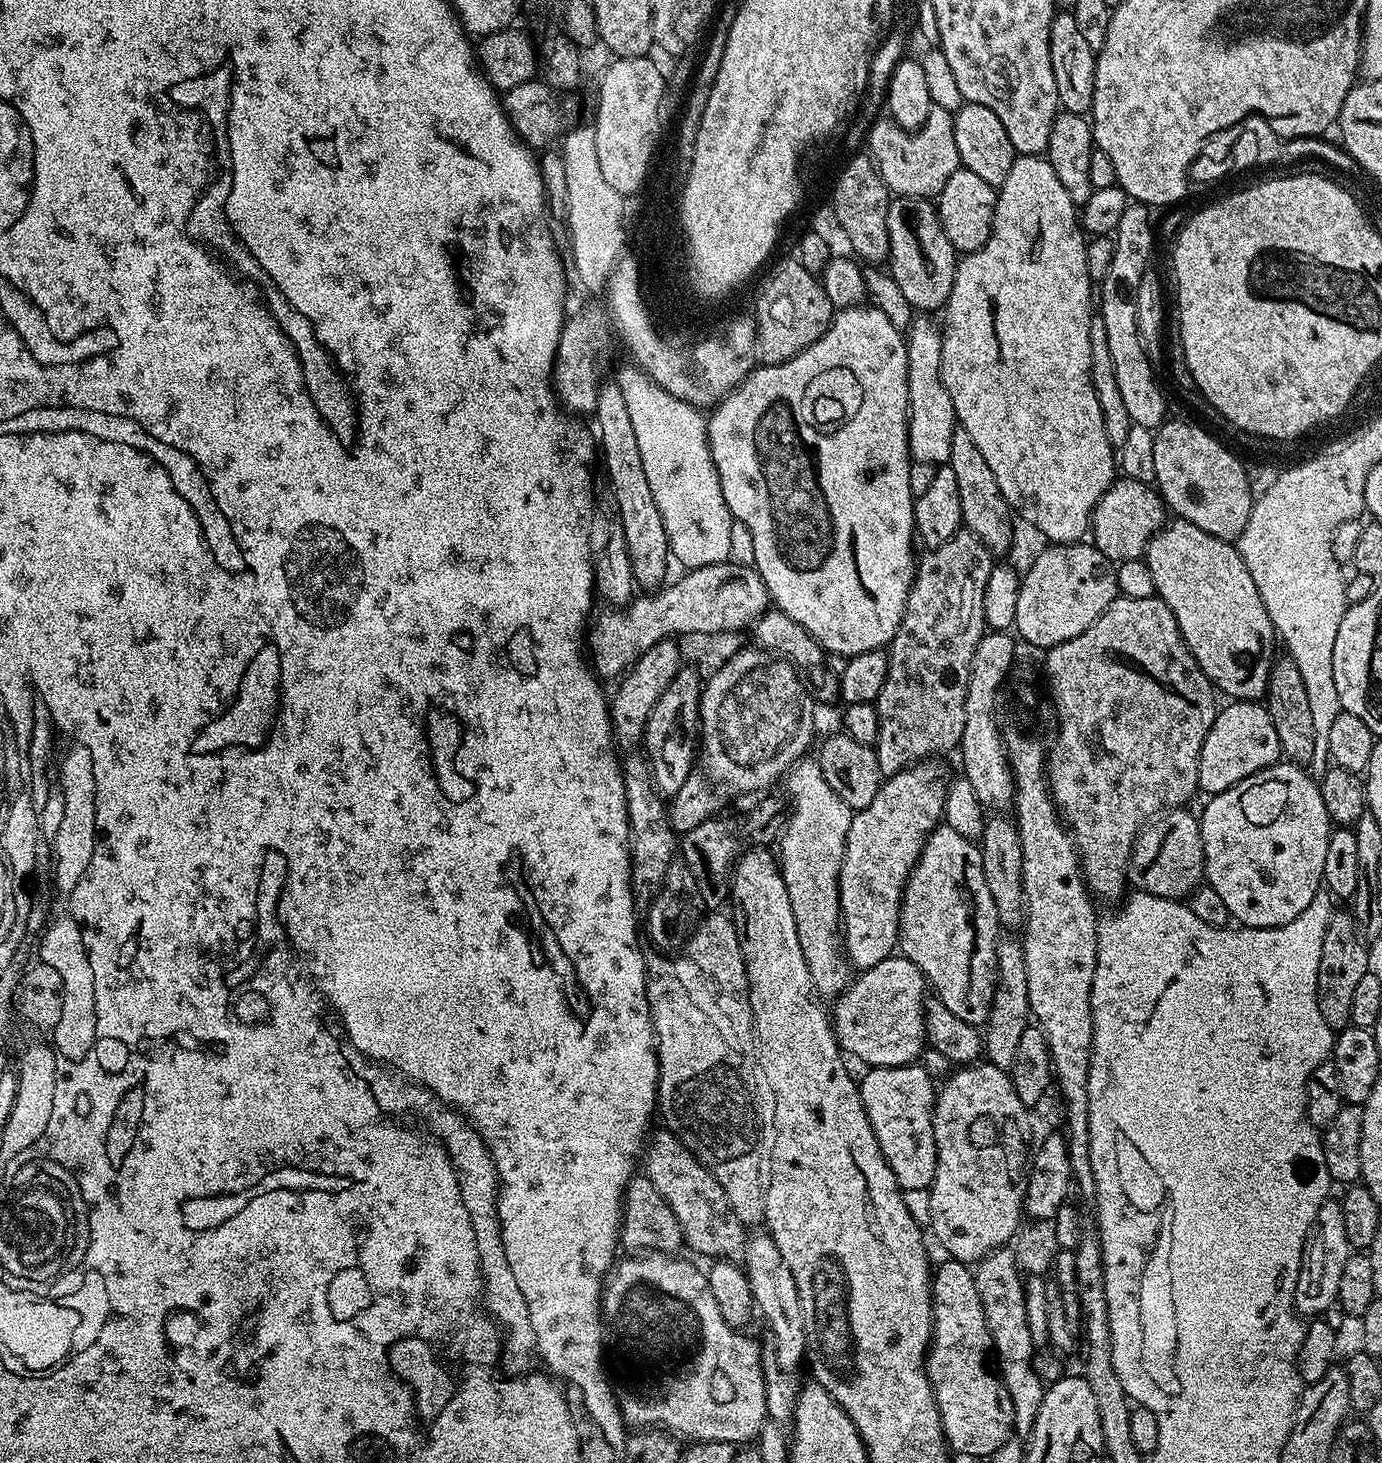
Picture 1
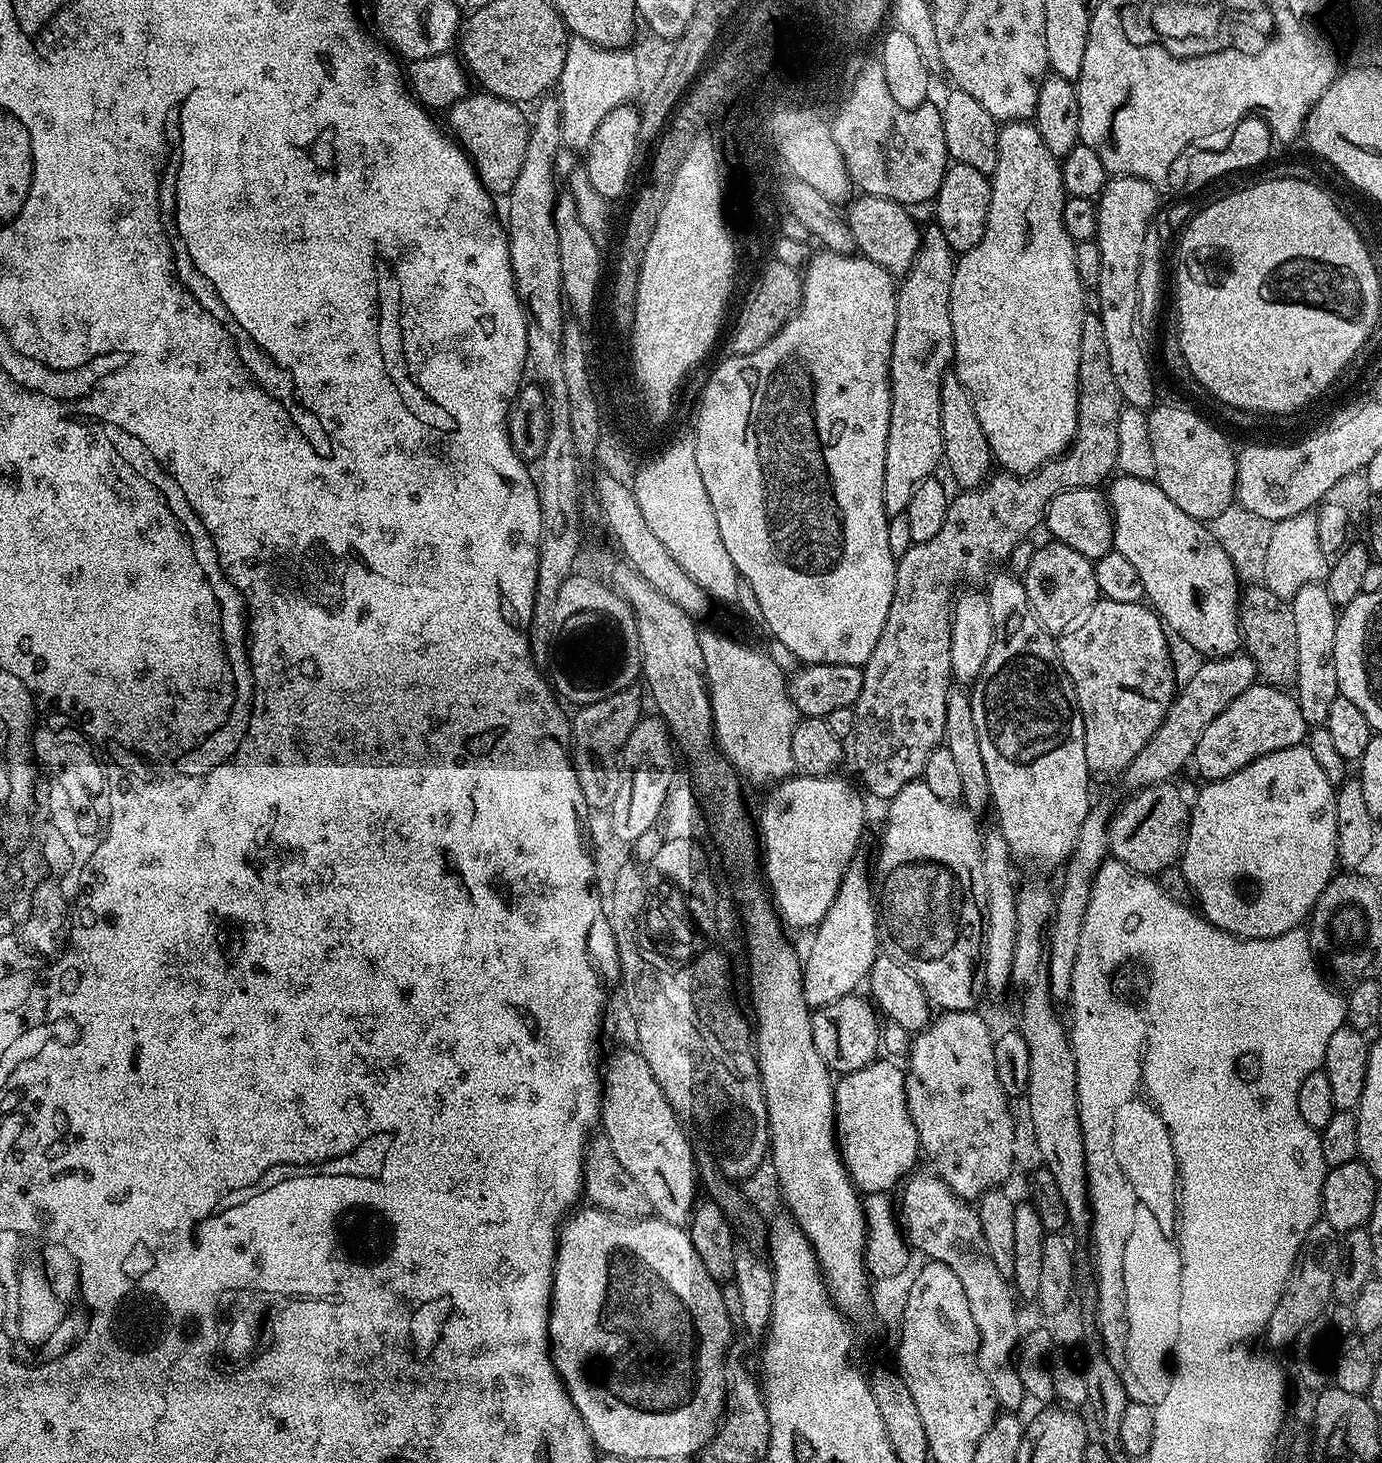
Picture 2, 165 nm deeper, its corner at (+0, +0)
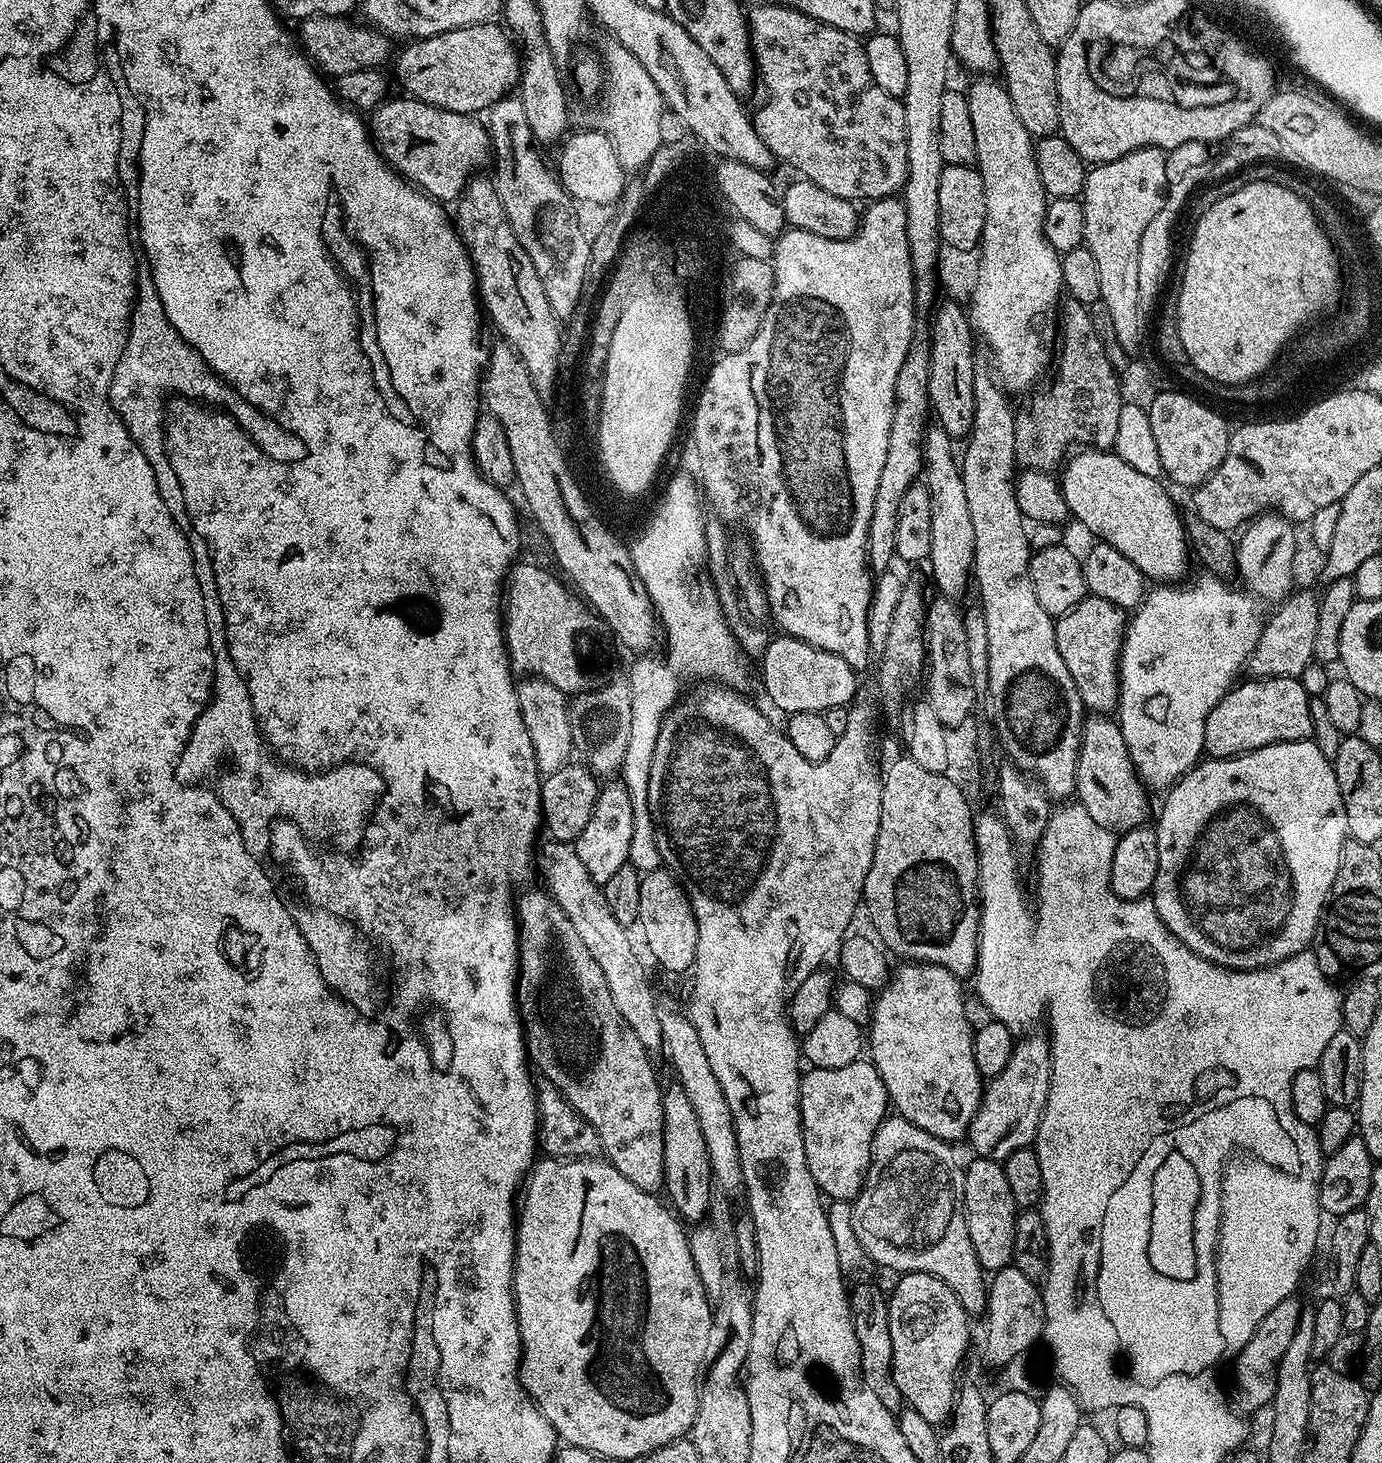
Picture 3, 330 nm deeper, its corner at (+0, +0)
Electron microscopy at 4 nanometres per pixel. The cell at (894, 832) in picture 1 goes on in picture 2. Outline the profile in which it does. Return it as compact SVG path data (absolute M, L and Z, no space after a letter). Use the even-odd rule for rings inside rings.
M853 862L844 869L844 880L840 883L834 902L821 924L816 925L811 933L812 945L808 948L808 957L802 960L804 970L804 997L809 1009L824 1008L827 1004L838 1002L844 996L851 996L856 988L865 983L868 972L872 969L880 948L880 935L876 925L876 898L872 890L872 877L869 869L863 868L860 862Z

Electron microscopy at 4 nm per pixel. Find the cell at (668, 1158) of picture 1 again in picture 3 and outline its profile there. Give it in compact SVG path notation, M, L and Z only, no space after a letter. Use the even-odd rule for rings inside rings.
M544 890L528 892L524 897L522 896L519 897L514 908L518 925L516 1007L524 1025L524 1039L528 1045L531 1063L535 1067L537 1064L541 1072L539 1075L550 1081L564 1095L566 1102L570 1102L570 1106L574 1110L578 1110L578 1114L582 1114L582 1118L586 1118L586 1122L590 1122L590 1126L594 1126L594 1130L598 1130L600 1147L608 1163L614 1165L625 1178L630 1178L630 1182L634 1182L634 1186L638 1186L638 1190L646 1190L653 1194L659 1193L664 1188L664 1101L662 1099L662 1084L656 1081L656 1072L652 1069L653 1057L644 1049L642 1042L638 1042L638 1034L634 1034L634 1030L630 1030L630 1026L626 1026L626 1018L622 1018L618 1006L614 1006L614 998L610 998L610 986L606 986L606 978L602 975L598 962L594 962L590 950L586 950L586 945L583 944L581 936L574 931L574 925L570 923L570 918L566 918L562 906L558 906L556 899L549 896Z

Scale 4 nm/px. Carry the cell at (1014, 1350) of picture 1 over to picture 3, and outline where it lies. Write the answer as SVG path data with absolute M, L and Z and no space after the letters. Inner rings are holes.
M899 1114L889 1115L878 1126L872 1143L872 1163L864 1177L864 1187L851 1201L854 1234L862 1242L873 1265L893 1268L896 1274L925 1272L937 1276L962 1302L969 1317L983 1317L988 1302L989 1285L986 1273L976 1253L976 1244L970 1242L970 1230L964 1217L964 1168L952 1153L953 1145L934 1134L926 1134L914 1122Z

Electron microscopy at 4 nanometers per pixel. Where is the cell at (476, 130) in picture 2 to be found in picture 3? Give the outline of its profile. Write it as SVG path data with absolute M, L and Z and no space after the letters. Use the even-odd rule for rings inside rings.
M389 98L371 113L370 131L380 155L408 181L433 200L455 202L473 179L475 168L489 163L488 129L475 115L463 116L420 100Z

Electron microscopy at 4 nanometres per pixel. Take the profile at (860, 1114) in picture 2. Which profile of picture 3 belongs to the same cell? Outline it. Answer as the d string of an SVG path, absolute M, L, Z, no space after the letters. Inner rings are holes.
M861 1058L850 1062L850 1066L837 1068L809 1067L800 1078L800 1121L804 1131L804 1153L806 1166L829 1201L853 1201L864 1187L864 1177L872 1163L872 1143L878 1126L890 1112L888 1091L872 1064L871 1059Z

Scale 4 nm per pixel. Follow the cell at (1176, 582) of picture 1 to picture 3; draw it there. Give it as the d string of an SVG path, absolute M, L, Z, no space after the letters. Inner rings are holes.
M1080 450L1075 455L1063 465L1064 477L1058 480L1069 513L1077 516L1096 535L1097 541L1114 546L1114 550L1126 554L1126 558L1130 558L1130 562L1134 562L1134 566L1138 566L1138 570L1149 581L1179 581L1176 579L1188 568L1188 556L1190 560L1186 524L1182 516L1180 520L1180 512L1171 494L1160 485L1161 481L1138 473L1112 450Z

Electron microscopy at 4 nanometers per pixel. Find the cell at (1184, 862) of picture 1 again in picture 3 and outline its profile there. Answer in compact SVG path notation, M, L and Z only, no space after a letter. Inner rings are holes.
M1092 714L1085 719L1084 732L1080 735L1074 793L1075 799L1087 810L1090 818L1094 818L1098 826L1109 828L1113 834L1123 834L1148 820L1149 793L1140 782L1128 748L1120 741L1122 730L1111 715Z

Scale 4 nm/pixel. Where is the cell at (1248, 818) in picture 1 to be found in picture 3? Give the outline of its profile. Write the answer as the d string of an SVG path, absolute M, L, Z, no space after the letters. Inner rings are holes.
M1311 739L1271 744L1240 756L1201 759L1195 768L1191 768L1167 789L1165 796L1168 797L1160 808L1160 817L1154 821L1158 840L1158 868L1150 899L1166 930L1170 930L1170 934L1174 934L1174 938L1181 940L1187 948L1194 950L1194 954L1206 958L1212 964L1242 972L1249 972L1252 968L1268 968L1289 959L1296 952L1303 953L1307 944L1309 947L1318 935L1332 887L1336 884L1340 855L1348 836L1346 810L1342 806L1342 794L1338 790L1333 761L1325 758L1322 750L1318 750Z

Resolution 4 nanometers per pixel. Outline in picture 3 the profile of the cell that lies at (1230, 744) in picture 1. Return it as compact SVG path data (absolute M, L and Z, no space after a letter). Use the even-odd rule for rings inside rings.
M1248 678L1248 681L1237 683L1229 688L1228 693L1210 710L1206 718L1204 735L1204 752L1212 758L1240 756L1244 752L1253 752L1262 746L1306 740L1312 734L1310 718L1310 695L1303 689L1297 678Z

